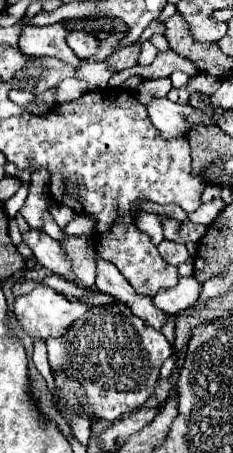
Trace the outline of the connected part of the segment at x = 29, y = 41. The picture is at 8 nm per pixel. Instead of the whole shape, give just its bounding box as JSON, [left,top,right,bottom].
[19,22,79,66]

